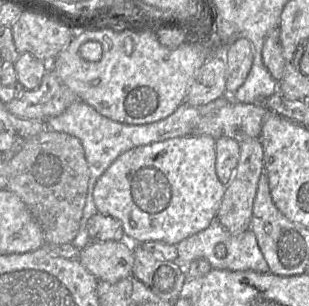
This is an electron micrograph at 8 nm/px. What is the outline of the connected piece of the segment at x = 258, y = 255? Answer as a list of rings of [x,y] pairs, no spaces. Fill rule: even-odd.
[[[214,219],[206,229],[181,240],[176,244],[176,247],[177,259],[175,261],[184,268],[193,260],[204,258],[214,269],[230,271],[252,270],[259,273],[270,272],[252,230],[248,229],[241,234],[233,235],[217,219]]]

